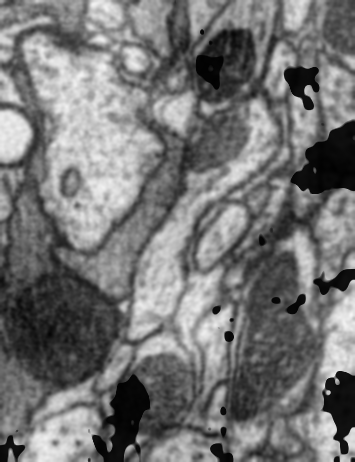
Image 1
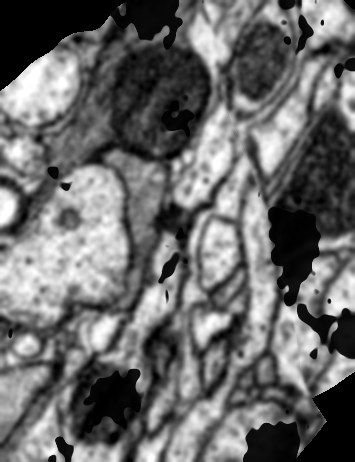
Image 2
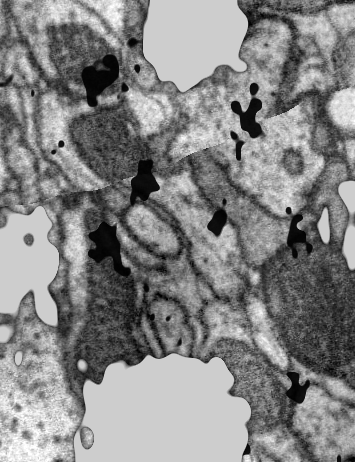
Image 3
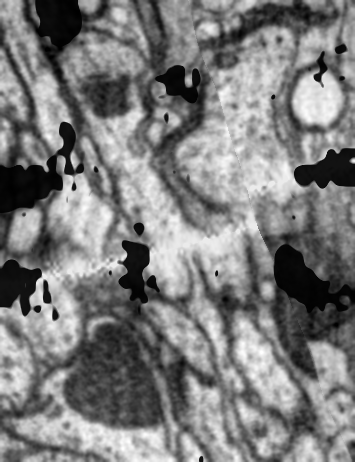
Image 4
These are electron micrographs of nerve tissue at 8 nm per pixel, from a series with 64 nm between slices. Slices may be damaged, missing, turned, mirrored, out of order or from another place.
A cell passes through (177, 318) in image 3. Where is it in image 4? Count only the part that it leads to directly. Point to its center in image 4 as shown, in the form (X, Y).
(202, 407)

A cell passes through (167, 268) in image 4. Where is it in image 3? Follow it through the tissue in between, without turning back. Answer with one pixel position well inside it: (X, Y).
(141, 220)

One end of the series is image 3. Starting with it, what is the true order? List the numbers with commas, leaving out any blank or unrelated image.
3, 1, 2, 4

